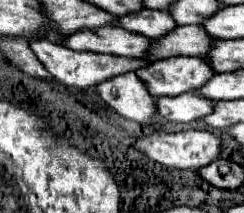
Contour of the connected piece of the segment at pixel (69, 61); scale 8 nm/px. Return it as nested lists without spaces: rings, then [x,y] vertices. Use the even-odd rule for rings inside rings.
[[[31,40],[29,46],[53,78],[57,78],[59,82],[63,82],[67,86],[75,86],[75,88],[91,88],[113,76],[135,72],[137,68],[143,68],[149,64],[143,58],[127,58],[127,56],[97,54],[97,52],[73,52],[71,48],[67,48],[63,44],[53,44],[49,40]]]

